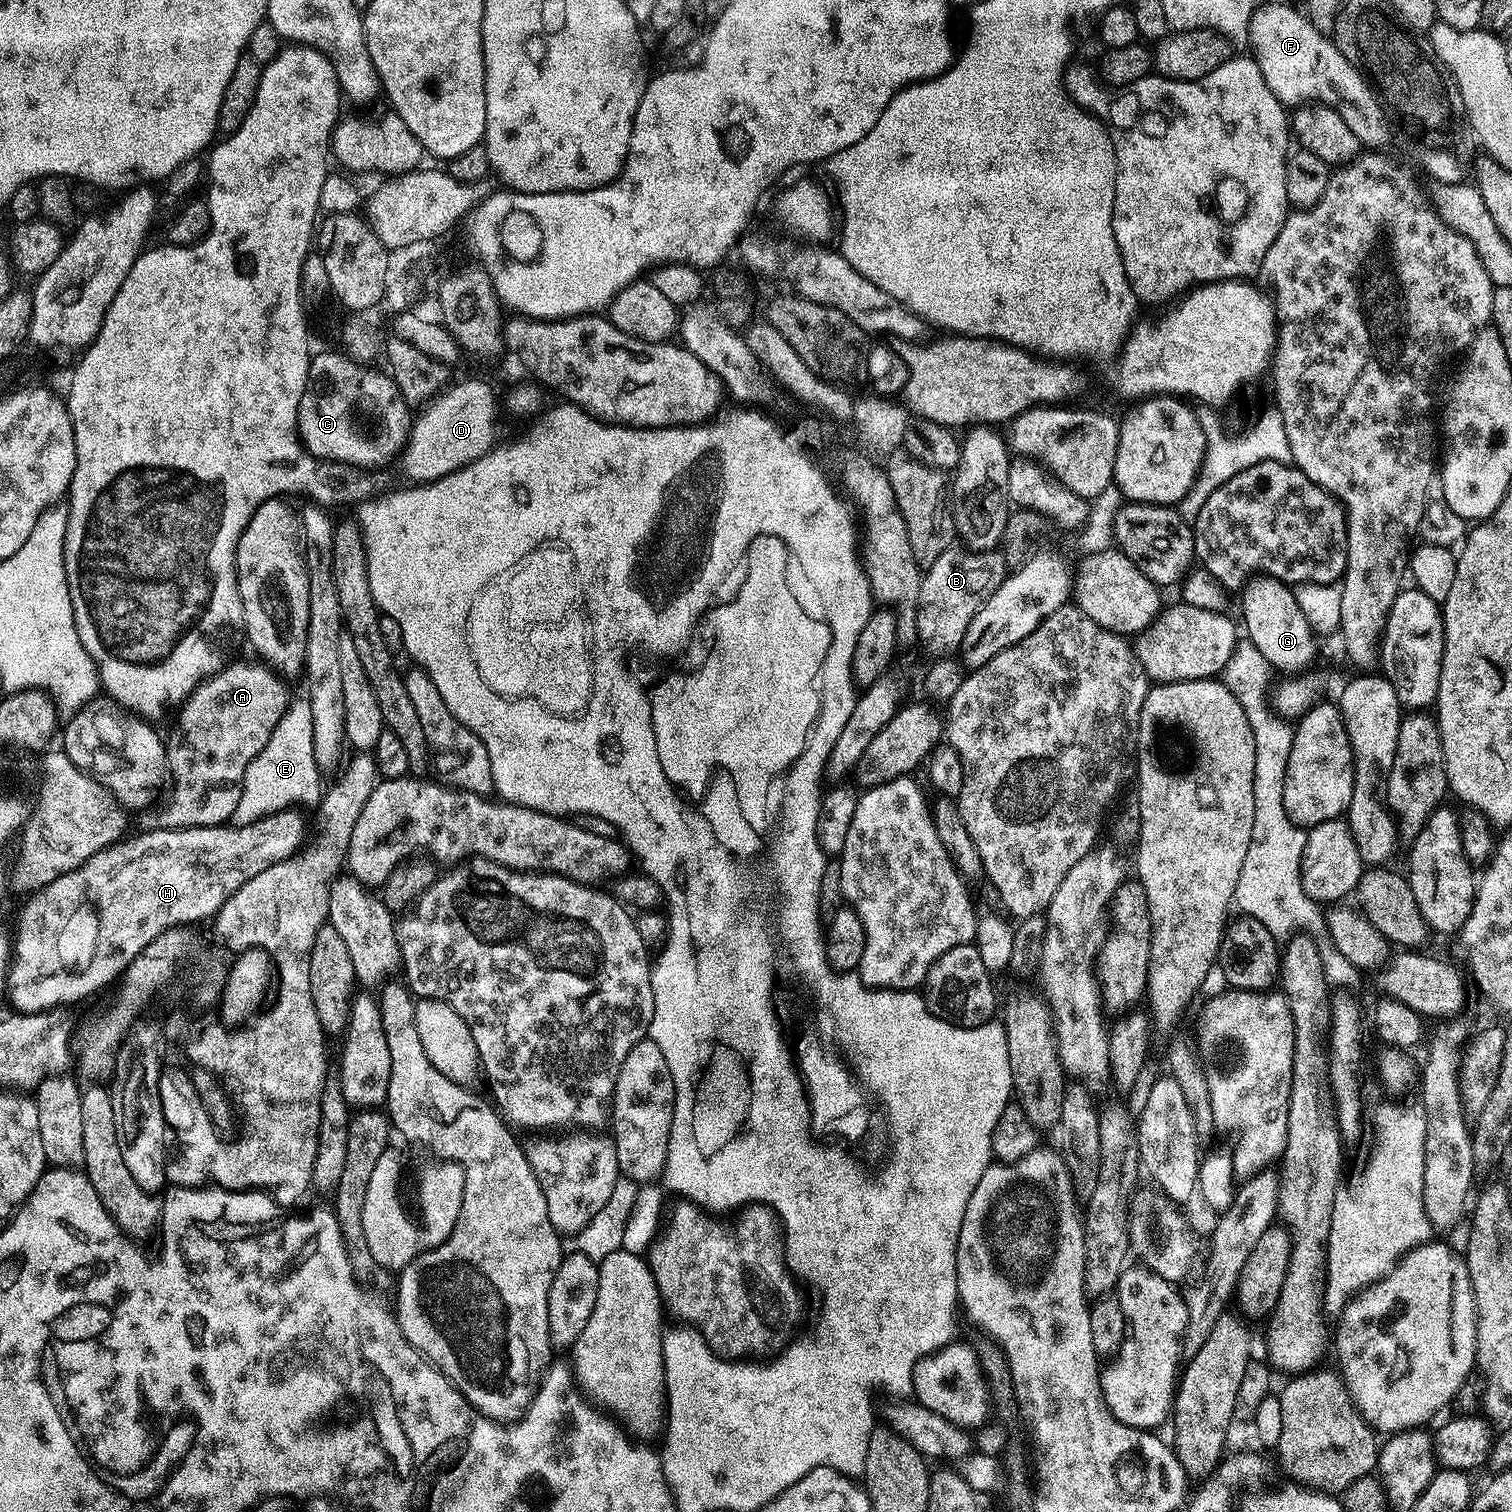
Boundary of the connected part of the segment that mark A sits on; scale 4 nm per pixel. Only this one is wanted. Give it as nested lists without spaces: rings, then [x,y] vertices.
[[[237,662],[229,663],[220,672],[215,672],[213,676],[208,677],[207,680],[203,680],[202,683],[188,695],[188,699],[179,705],[178,713],[180,712],[180,717],[177,718],[176,725],[172,728],[172,733],[166,736],[170,788],[173,788],[172,804],[159,809],[160,824],[177,824],[179,828],[219,828],[227,825],[229,821],[231,821],[234,808],[238,804],[239,796],[242,794],[243,774],[247,768],[247,764],[264,748],[267,740],[271,736],[271,732],[275,730],[280,718],[289,708],[290,695],[288,696],[288,688],[284,685],[287,683],[285,683],[277,673],[260,662],[255,662],[256,664],[236,663]]]

